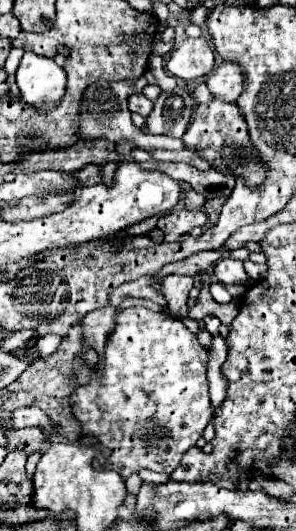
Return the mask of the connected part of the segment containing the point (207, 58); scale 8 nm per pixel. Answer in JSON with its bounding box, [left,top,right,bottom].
[167,37,215,79]

